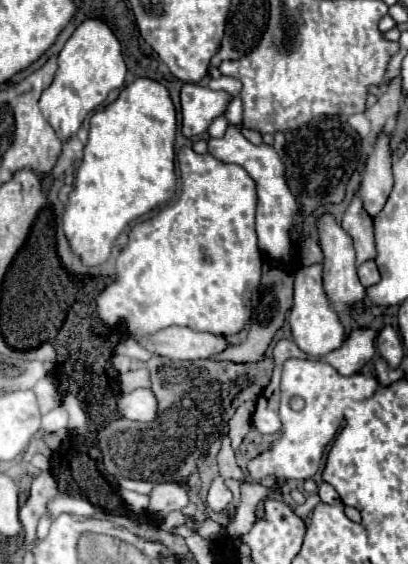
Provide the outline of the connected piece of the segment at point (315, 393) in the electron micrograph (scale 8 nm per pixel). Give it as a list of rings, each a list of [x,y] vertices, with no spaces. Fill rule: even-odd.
[[[288,359],[282,369],[282,401],[280,401],[280,419],[282,431],[280,437],[258,453],[258,457],[248,461],[248,477],[252,481],[264,479],[268,475],[276,479],[310,479],[316,475],[322,463],[322,455],[328,443],[334,439],[338,431],[346,403],[362,401],[372,397],[378,389],[378,381],[374,377],[366,377],[356,373],[352,377],[340,377],[328,363],[324,361],[306,361],[306,359]],[[302,397],[306,407],[302,411],[290,409],[290,399]]]

